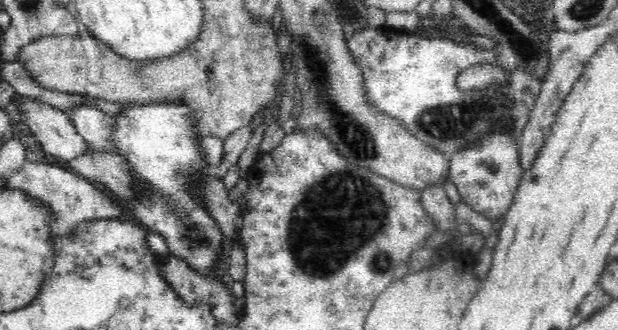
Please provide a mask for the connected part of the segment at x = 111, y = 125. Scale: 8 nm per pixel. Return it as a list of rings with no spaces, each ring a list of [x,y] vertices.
[[[80,104],[66,109],[65,113],[70,118],[68,122],[72,124],[76,133],[86,140],[93,151],[122,157],[112,136],[116,133],[117,117],[104,113],[96,107]]]

